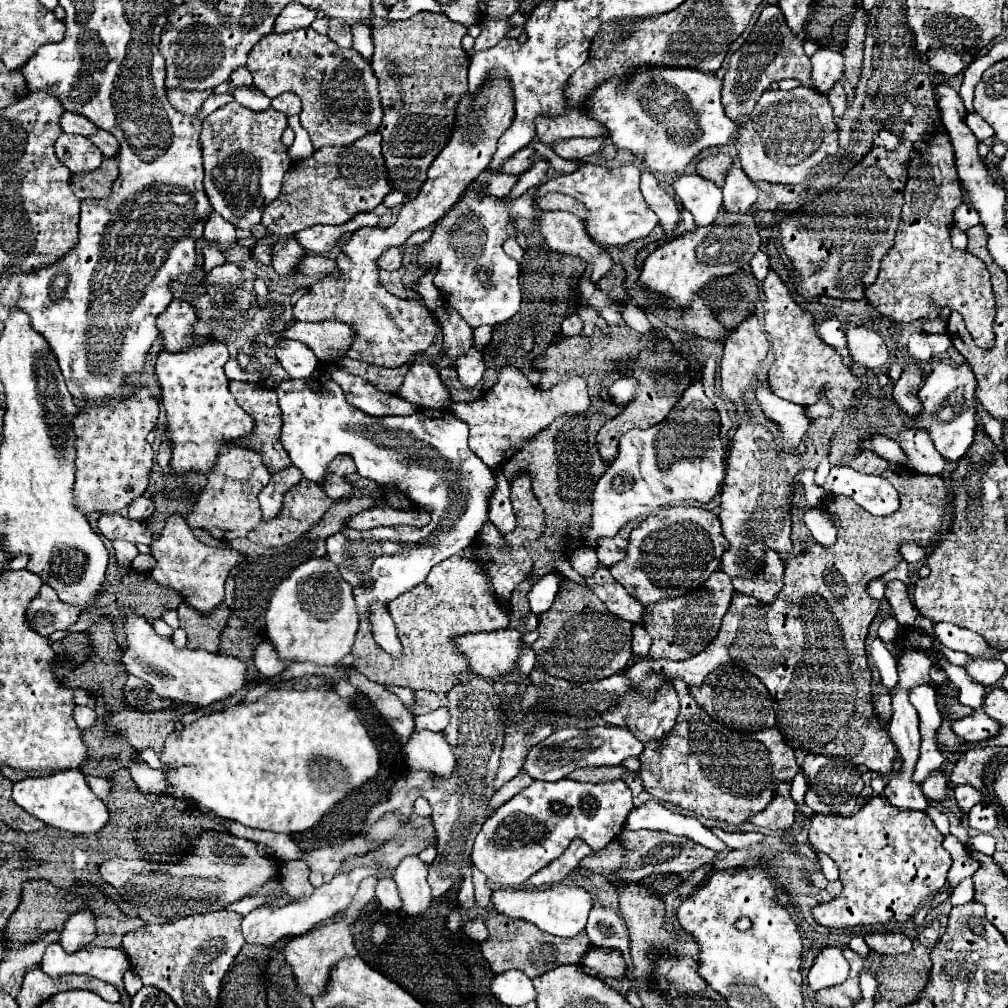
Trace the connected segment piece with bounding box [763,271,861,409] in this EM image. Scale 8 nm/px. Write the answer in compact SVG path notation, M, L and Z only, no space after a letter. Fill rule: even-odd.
M769 271L763 281L765 293L765 331L771 337L775 361L769 369L769 385L773 393L781 399L799 405L813 405L819 401L819 395L827 395L831 407L843 409L855 405L853 395L861 387L861 381L853 377L851 369L843 363L839 353L833 347L823 347L821 337L815 329L815 317L809 311L803 311L793 299L787 285L775 271Z

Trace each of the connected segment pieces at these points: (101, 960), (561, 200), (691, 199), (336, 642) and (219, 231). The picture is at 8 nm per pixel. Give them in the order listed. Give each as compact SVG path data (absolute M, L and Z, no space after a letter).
M51 943L45 951L41 961L41 969L49 977L61 975L91 975L101 981L107 981L117 987L121 999L129 993L123 985L123 975L131 969L127 955L123 949L109 949L109 947L85 947L79 953L67 955L59 943Z
M551 193L551 195L537 199L537 207L543 211L569 211L581 219L587 219L589 215L589 211L583 207L581 201L567 197L567 195L559 195L559 193Z
M681 175L673 183L675 195L681 199L683 207L693 213L697 227L711 225L721 211L721 189L703 179L701 175Z
M309 559L291 571L275 589L267 609L267 637L285 663L337 665L351 653L359 627L351 585L329 559Z
M211 213L211 219L207 221L207 227L203 231L203 239L221 247L233 247L237 243L237 231L221 215Z

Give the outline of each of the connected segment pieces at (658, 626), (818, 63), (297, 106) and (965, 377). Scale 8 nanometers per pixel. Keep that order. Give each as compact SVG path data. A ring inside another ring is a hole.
M715 571L715 575L711 575L711 579L707 579L707 583L703 583L693 593L679 599L659 601L647 607L643 617L643 627L653 637L649 657L683 661L701 653L715 639L721 627L721 619L727 613L729 603L733 599L733 593L735 589L731 585L731 577L725 575L723 571Z
M819 49L813 57L813 73L811 79L815 79L815 87L821 93L827 93L837 81L843 77L843 55L829 49Z
M283 93L283 95L273 99L271 107L285 113L287 117L289 115L299 115L301 113L301 99L295 93Z
M963 361L959 365L937 363L919 391L919 399L923 401L923 411L921 411L921 415L913 417L907 425L917 427L917 429L925 427L927 431L931 431L931 439L935 443L935 449L947 461L961 459L961 455L973 443L975 427L977 427L975 389L977 389L977 377L973 373L973 367L969 361Z

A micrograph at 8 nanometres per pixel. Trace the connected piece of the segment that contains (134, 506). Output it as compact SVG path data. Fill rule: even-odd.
M137 497L137 499L129 505L129 519L145 521L147 517L151 517L153 511L155 511L155 505L153 505L151 499L147 499L147 497Z

